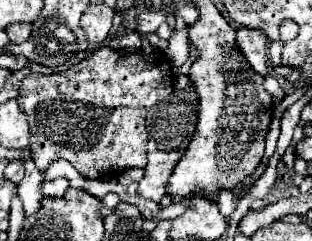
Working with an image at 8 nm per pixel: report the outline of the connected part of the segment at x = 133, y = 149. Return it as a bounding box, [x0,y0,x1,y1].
[18,49,174,179]

